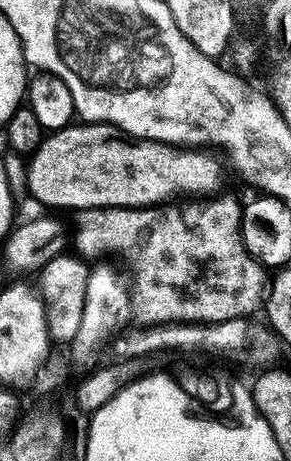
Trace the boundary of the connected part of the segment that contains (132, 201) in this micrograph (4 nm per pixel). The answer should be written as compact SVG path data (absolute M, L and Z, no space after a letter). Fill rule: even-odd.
M79 122L77 125L61 127L58 131L49 132L43 138L42 144L35 147L26 163L26 185L25 190L30 191L30 195L38 203L43 203L43 208L54 209L50 207L78 207L77 209L97 209L100 207L153 207L155 205L166 205L177 195L196 195L192 197L210 197L222 187L222 167L218 164L217 154L211 153L206 149L191 149L185 145L175 145L172 143L157 143L154 139L138 139L134 135L129 135L111 123L87 123Z

